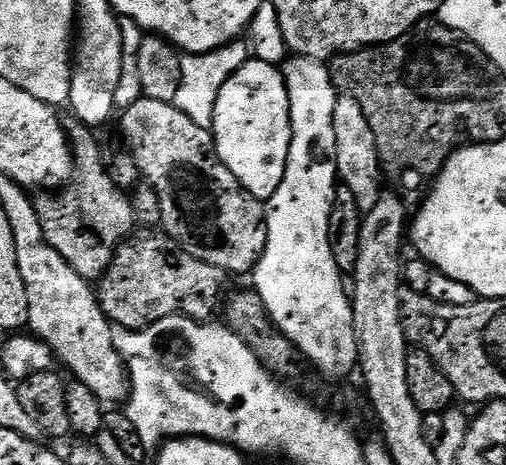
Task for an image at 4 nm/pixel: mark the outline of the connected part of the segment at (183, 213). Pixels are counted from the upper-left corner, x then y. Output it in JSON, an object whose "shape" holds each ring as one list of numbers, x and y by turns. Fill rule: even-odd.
{"shape":[[145,98,128,106,121,116,120,135,136,158,141,179,152,190,156,190,156,198,160,198,161,227,166,235,188,254,221,268,227,274,253,273,258,259,266,249,266,206,263,201,248,194,236,174,224,166,214,149,213,131,204,126,196,126,196,122,192,122,192,118,188,118,188,114,184,114,173,103,165,104]]}

